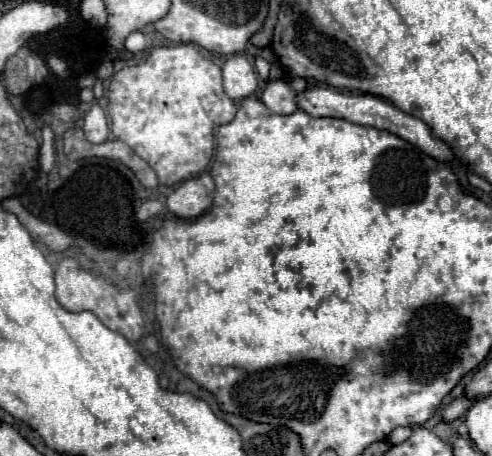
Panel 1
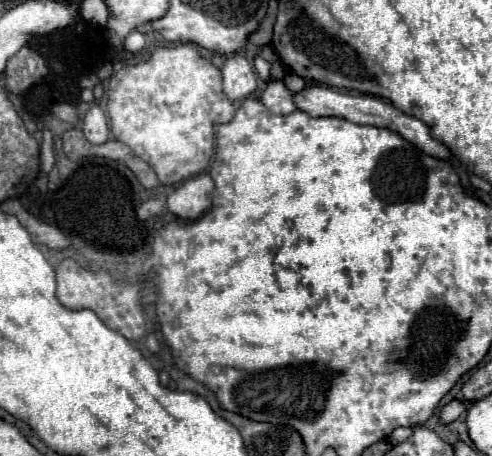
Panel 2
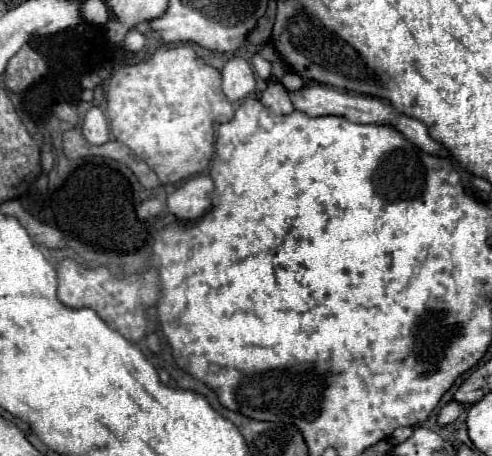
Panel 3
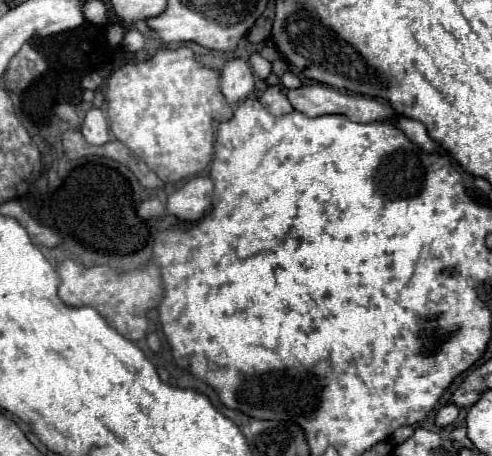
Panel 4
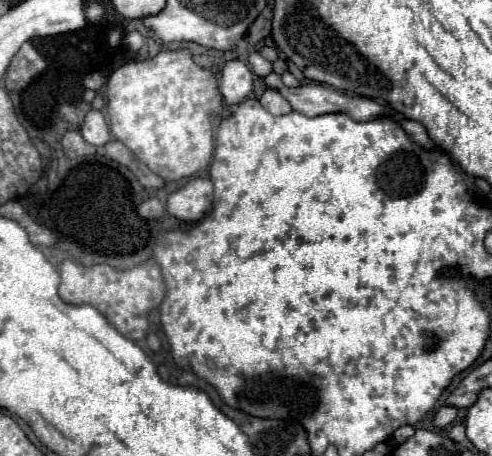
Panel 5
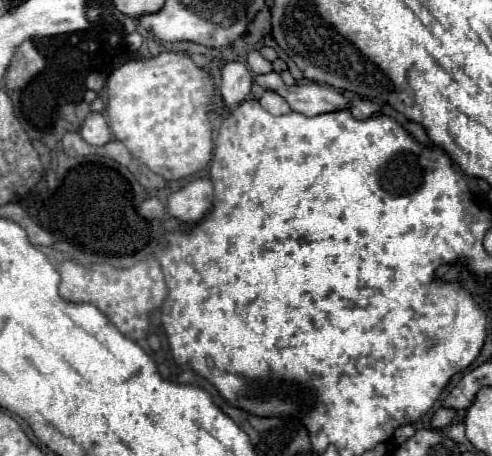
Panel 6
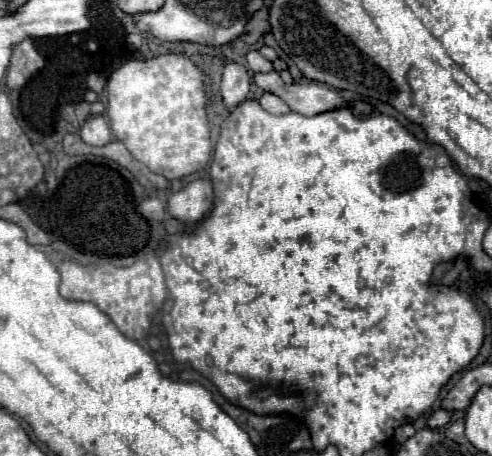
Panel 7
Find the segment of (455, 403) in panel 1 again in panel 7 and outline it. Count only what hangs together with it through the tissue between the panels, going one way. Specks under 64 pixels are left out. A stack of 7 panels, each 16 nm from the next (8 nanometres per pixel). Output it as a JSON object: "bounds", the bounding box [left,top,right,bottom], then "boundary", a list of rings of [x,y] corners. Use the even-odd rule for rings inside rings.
{"bounds":[428,410,452,430],"boundary":[[[436,410],[436,412],[432,412],[430,418],[428,418],[428,428],[434,430],[434,428],[440,428],[440,426],[448,424],[450,416],[452,416],[452,412],[448,412],[448,410]]]}

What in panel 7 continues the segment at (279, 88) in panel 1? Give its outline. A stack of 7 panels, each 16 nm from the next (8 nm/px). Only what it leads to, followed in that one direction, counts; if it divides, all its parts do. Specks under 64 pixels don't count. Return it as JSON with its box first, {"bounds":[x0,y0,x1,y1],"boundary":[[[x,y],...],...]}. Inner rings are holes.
{"bounds":[260,92,290,114],"boundary":[[[264,92],[264,96],[260,98],[260,106],[272,114],[286,114],[290,110],[278,96],[274,96],[270,92]]]}

